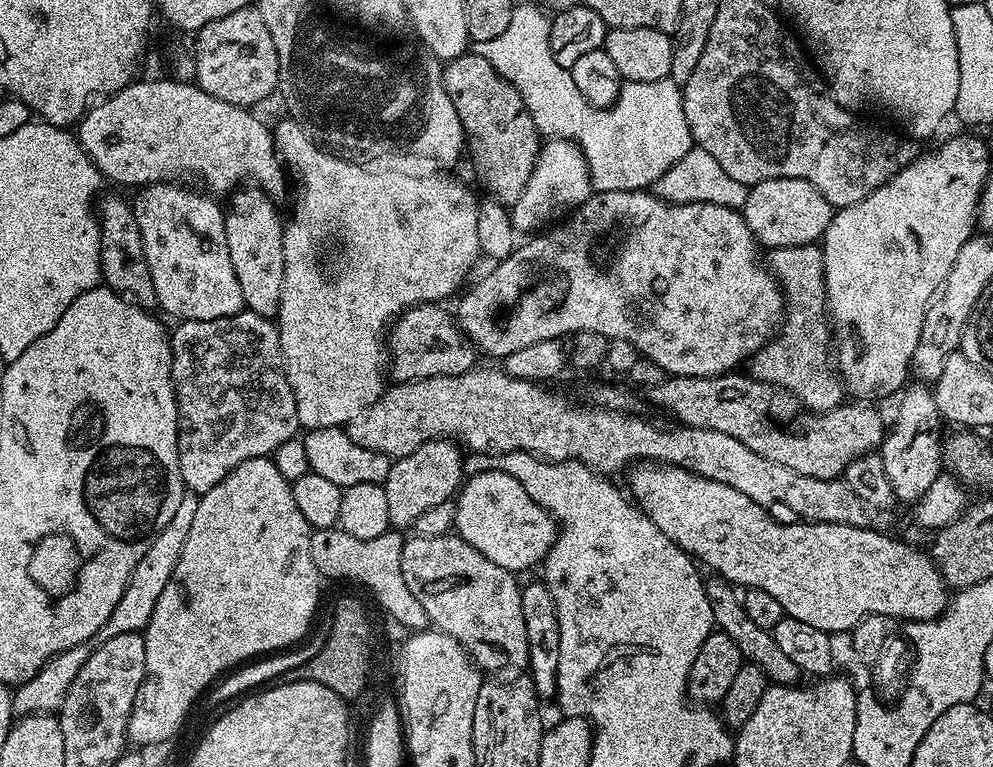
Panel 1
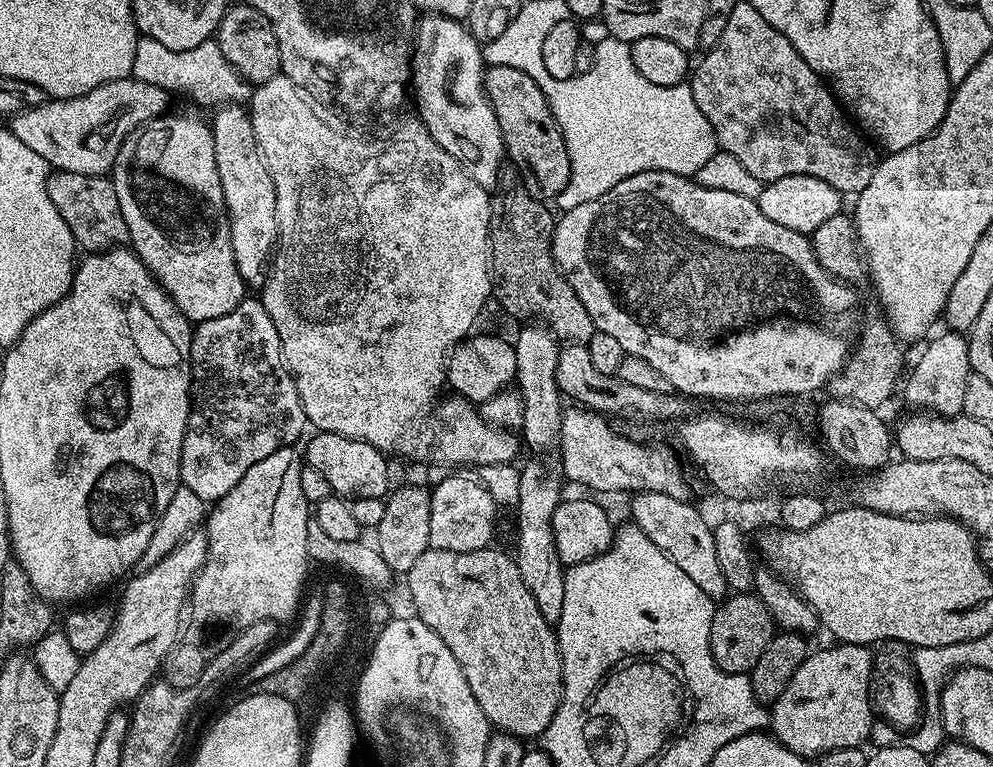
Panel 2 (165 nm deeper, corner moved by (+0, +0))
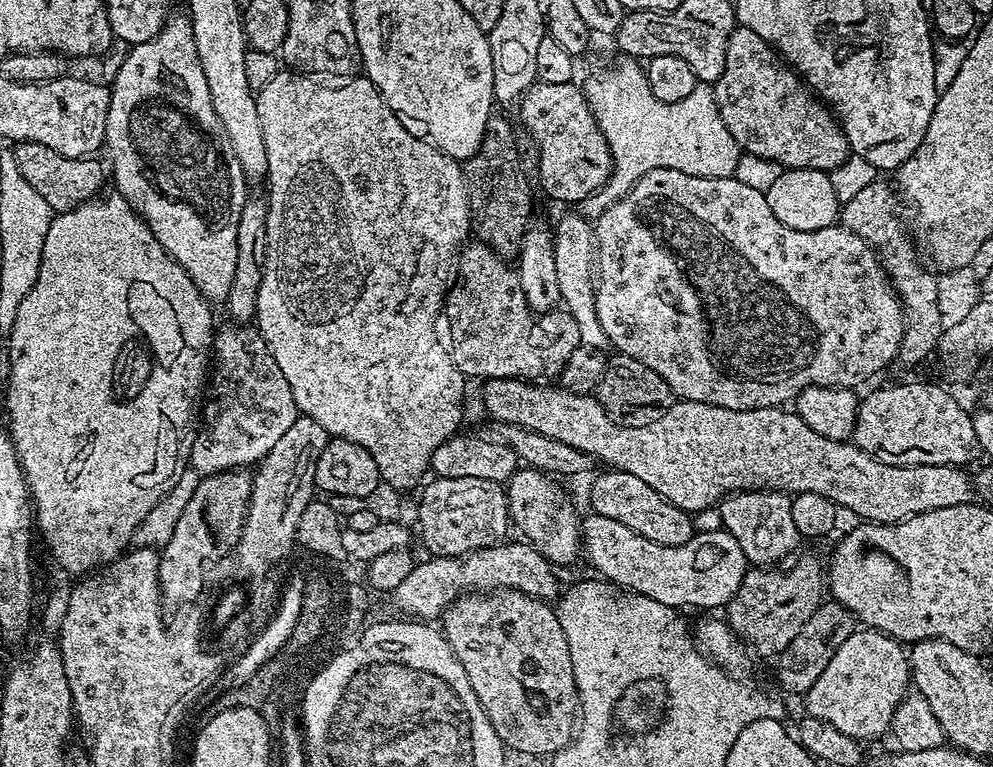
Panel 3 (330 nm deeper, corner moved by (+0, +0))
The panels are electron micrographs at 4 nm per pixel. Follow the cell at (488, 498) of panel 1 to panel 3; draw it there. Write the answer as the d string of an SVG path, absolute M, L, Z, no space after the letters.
M595 514L583 517L580 526L582 556L597 577L626 592L654 598L662 606L677 610L684 608L723 609L742 586L742 578L750 567L742 546L726 531L696 532L682 546L662 546L634 534L630 526L622 526L612 518Z

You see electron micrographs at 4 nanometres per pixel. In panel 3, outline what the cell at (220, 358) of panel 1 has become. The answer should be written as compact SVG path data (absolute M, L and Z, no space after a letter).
M228 322L221 332L219 329L215 333L212 351L214 367L210 372L210 398L202 404L202 419L198 424L190 461L192 469L200 473L201 477L213 476L219 472L248 470L259 465L264 456L274 450L274 446L282 439L282 434L294 426L298 415L294 394L290 394L290 382L282 378L282 370L278 370L278 362L274 362L274 354L270 354L259 328L245 326L240 322Z

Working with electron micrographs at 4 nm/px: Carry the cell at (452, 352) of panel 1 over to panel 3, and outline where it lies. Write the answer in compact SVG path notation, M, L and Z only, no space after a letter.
M485 380L482 388L484 408L496 422L516 424L527 432L546 434L546 438L554 442L566 442L566 446L574 446L574 450L584 453L593 461L601 460L609 469L634 474L634 478L642 478L646 486L658 490L662 498L689 514L719 505L724 497L734 492L749 490L822 494L822 498L830 498L837 509L849 508L854 515L860 516L856 518L870 524L897 524L930 510L942 510L942 506L970 504L974 500L974 484L970 476L964 473L967 471L963 467L954 464L883 464L848 440L831 440L822 438L822 434L814 434L814 430L802 422L795 410L784 406L726 410L693 400L680 400L673 402L659 418L629 426L615 424L595 395L583 396L569 392L563 386L545 386L527 380Z

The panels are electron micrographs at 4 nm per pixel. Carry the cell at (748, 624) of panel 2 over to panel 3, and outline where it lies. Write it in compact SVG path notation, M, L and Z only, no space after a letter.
M804 556L793 568L752 566L742 578L742 586L726 605L726 621L737 639L748 644L760 656L780 655L826 596L826 564L816 556Z

